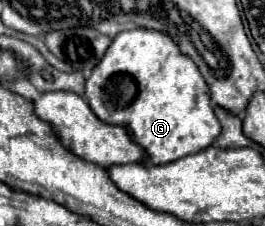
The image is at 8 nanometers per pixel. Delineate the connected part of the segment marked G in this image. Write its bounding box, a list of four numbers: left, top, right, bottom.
[85,28,221,164]

